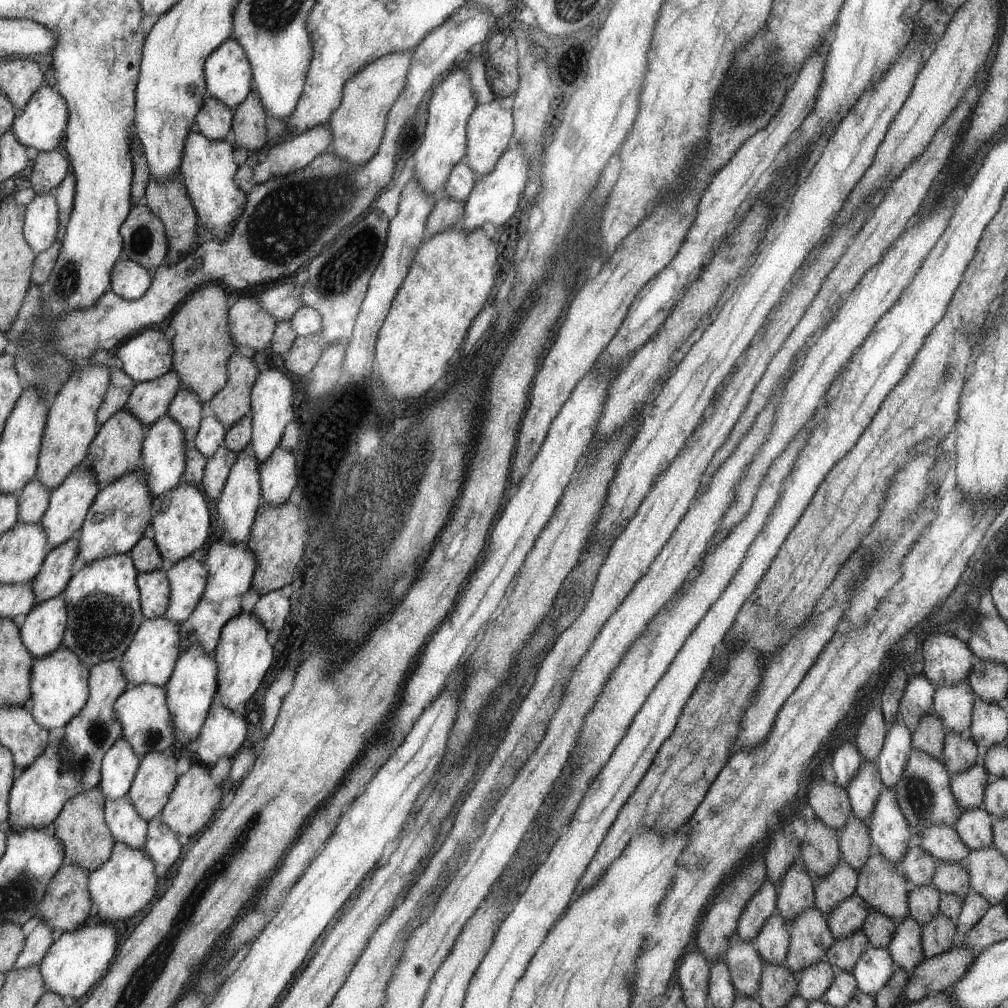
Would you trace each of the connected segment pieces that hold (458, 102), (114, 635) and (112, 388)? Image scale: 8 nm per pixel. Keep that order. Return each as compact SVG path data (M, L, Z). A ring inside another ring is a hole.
M457 66L452 69L452 72L434 88L432 98L430 98L430 108L428 108L424 140L414 154L414 177L421 182L427 193L440 195L452 170L458 163L464 161L468 147L467 124L470 122L470 116L476 106L478 104L476 103L475 90L469 72L466 72L464 68Z
M120 553L86 563L84 568L80 568L76 574L72 575L70 582L66 585L63 593L65 599L68 600L68 620L62 644L76 652L81 663L88 668L110 659L120 659L133 642L136 631L146 619L138 585L139 573L129 553Z
M114 367L111 370L111 383L104 395L102 406L97 410L98 426L103 426L112 415L127 406L127 400L135 387L130 378L122 369Z

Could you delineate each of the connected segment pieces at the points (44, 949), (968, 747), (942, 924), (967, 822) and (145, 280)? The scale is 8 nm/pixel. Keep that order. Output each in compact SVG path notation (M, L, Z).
M40 917L30 919L22 927L25 945L13 969L38 965L55 941L53 928Z
M947 732L940 760L951 776L966 772L974 766L977 756L977 746L971 738L965 739L963 736Z
M940 914L921 927L921 947L926 959L941 955L959 940L957 925Z
M984 808L962 810L953 826L957 835L970 850L993 846L994 817Z
M130 258L117 262L111 271L111 291L129 301L146 295L152 282L148 269Z

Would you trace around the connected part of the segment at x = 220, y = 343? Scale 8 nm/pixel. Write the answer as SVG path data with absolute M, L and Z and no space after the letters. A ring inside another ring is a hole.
M210 283L192 292L170 318L169 326L176 330L172 339L174 369L179 374L183 387L192 389L203 403L227 386L227 360L235 354L237 348L229 322L226 322L226 312L226 290L221 284Z

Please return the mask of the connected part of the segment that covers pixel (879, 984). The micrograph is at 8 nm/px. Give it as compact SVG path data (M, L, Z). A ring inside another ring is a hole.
M868 945L851 973L855 976L857 990L874 998L888 984L895 970L895 961L888 949Z

